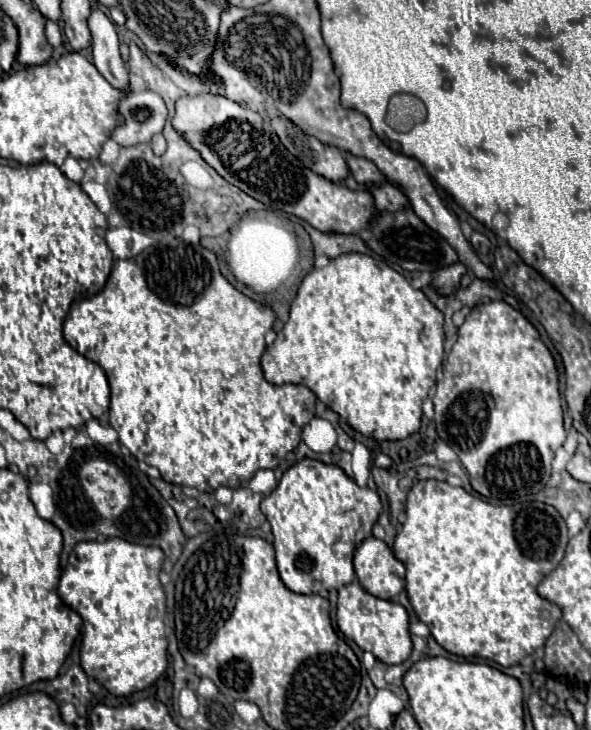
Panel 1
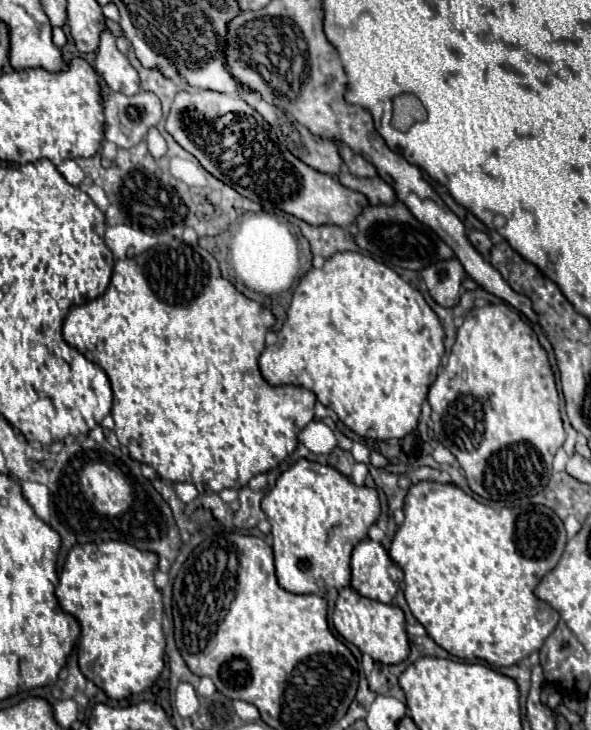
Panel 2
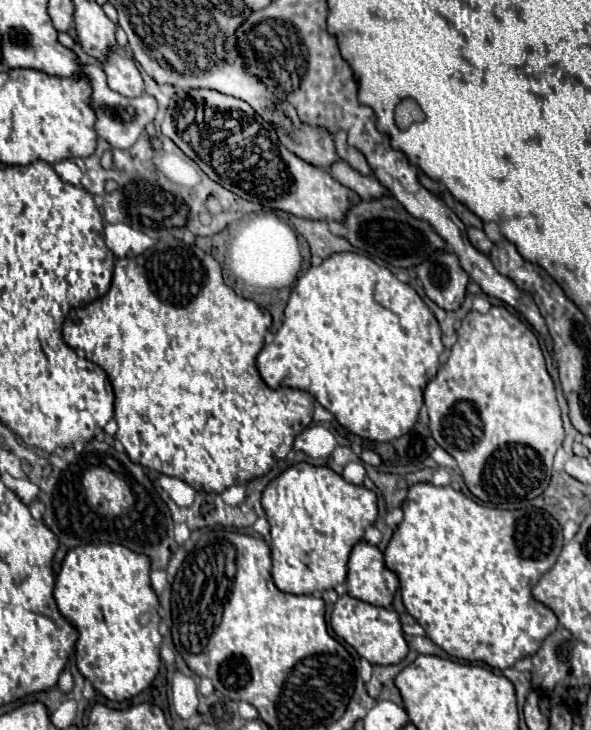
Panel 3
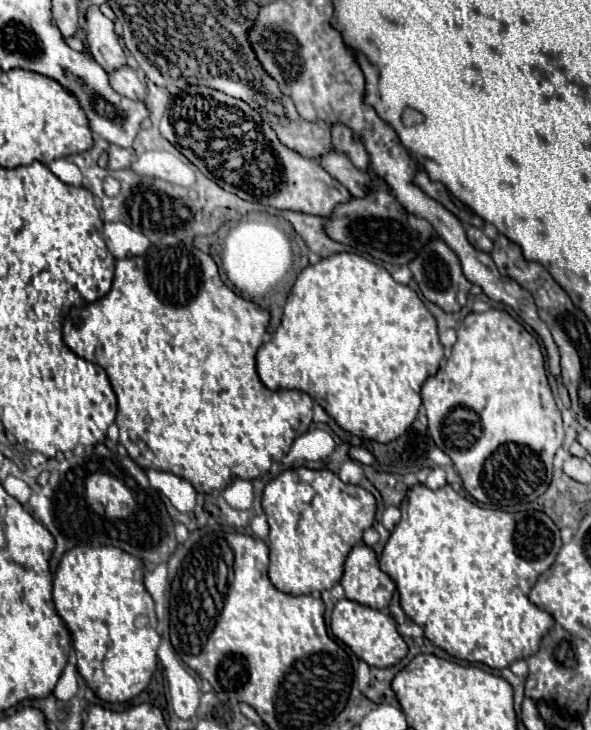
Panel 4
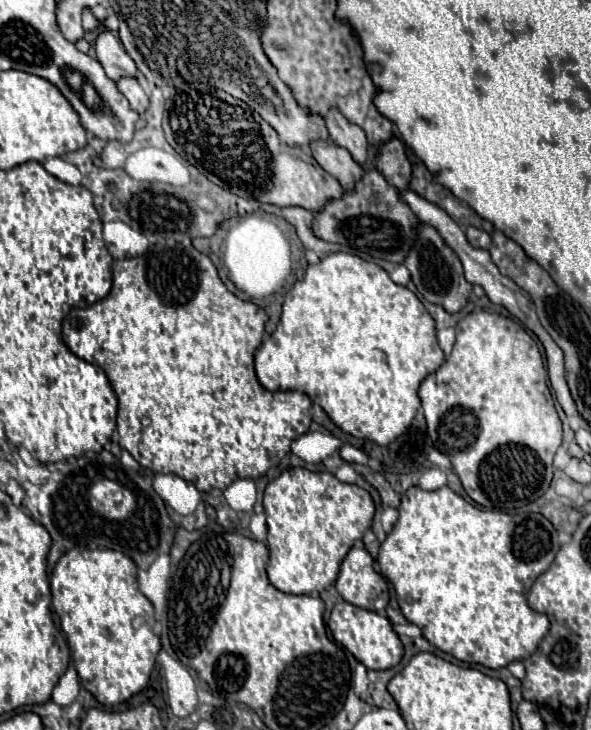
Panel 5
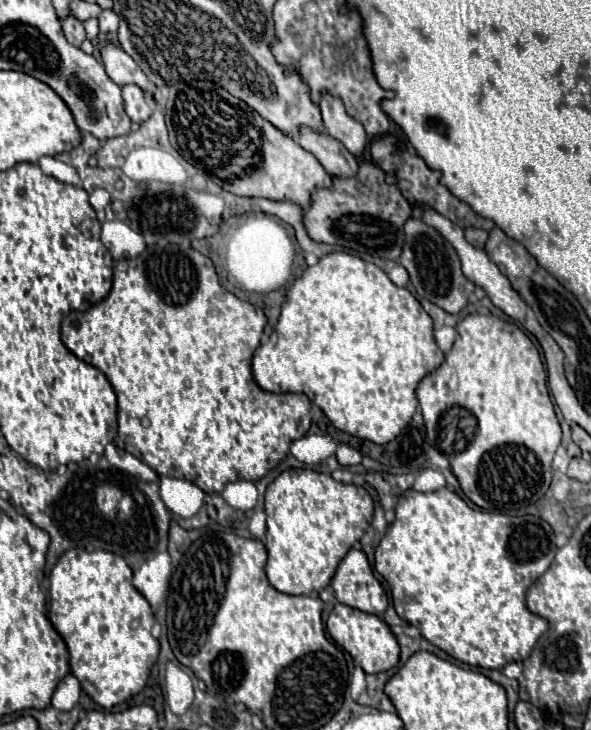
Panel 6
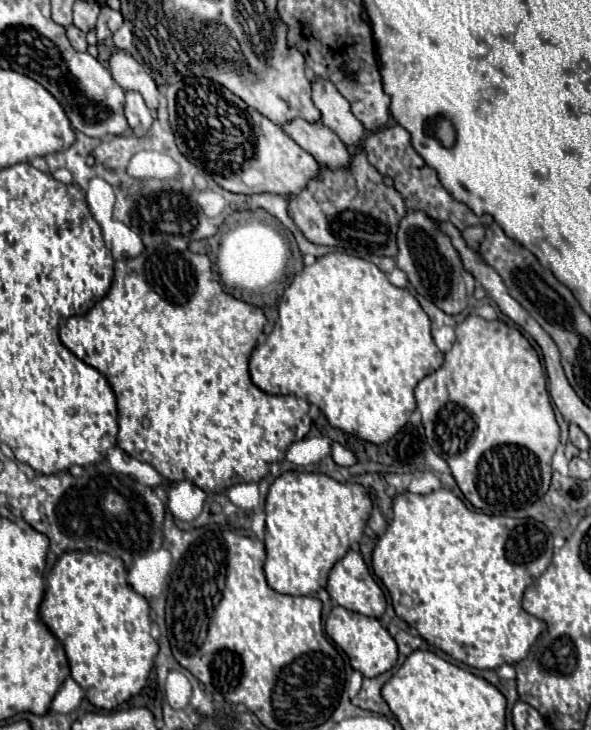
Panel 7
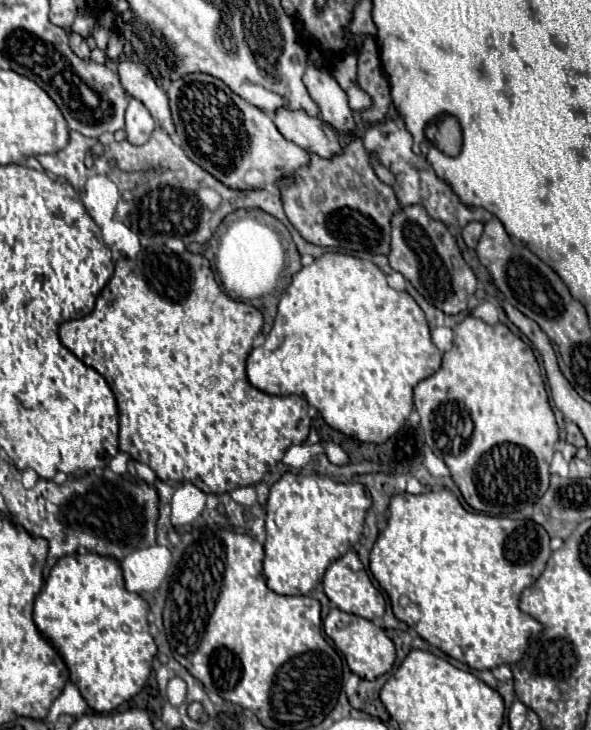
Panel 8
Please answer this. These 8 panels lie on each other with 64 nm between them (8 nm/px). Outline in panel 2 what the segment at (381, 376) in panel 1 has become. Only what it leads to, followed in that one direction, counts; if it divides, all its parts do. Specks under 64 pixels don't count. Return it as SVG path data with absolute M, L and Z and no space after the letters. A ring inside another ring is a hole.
M338 252L336 256L328 258L324 262L322 268L310 268L302 280L298 282L290 308L288 308L288 318L282 326L282 330L278 332L278 340L272 346L266 346L258 364L260 364L260 372L264 376L264 380L270 386L282 386L282 384L290 384L290 386L302 386L310 392L316 394L318 402L322 402L326 408L332 408L338 418L344 422L344 426L348 426L352 432L356 432L362 438L372 438L372 440L390 440L390 438L404 438L406 434L410 434L416 426L418 426L418 418L420 418L420 408L426 400L428 388L432 384L434 374L438 372L440 366L440 358L444 354L444 330L442 324L438 320L438 316L434 314L434 310L426 304L424 296L412 288L410 284L406 284L394 270L390 270L388 266L360 254L360 252Z

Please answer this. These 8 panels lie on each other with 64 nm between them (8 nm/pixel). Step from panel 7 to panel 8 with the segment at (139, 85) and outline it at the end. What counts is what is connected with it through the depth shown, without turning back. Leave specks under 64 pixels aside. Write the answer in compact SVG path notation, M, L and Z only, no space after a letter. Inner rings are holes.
M124 58L120 60L120 66L118 66L118 76L120 76L120 82L124 86L124 90L140 100L148 112L158 120L158 124L168 132L168 134L174 134L174 124L172 124L172 116L170 116L170 106L168 106L168 96L166 92L154 82L154 78L150 76L150 72Z

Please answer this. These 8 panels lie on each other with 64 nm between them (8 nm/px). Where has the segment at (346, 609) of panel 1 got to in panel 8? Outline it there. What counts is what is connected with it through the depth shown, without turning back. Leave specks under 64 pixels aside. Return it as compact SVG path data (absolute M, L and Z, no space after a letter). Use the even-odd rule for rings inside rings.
M332 608L324 620L324 632L328 638L334 640L336 648L346 656L348 668L362 680L376 680L378 676L386 674L396 660L396 650L394 650L392 640L386 636L386 632L382 628L378 628L374 622L370 622L366 618Z

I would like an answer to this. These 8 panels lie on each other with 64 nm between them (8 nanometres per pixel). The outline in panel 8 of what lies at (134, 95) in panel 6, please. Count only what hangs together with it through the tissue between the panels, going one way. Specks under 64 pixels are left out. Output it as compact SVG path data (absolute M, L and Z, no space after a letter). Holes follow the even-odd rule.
M132 98L126 110L126 134L128 134L128 142L130 144L146 144L152 136L152 132L156 130L156 120L150 116L150 112L146 110L146 106Z

